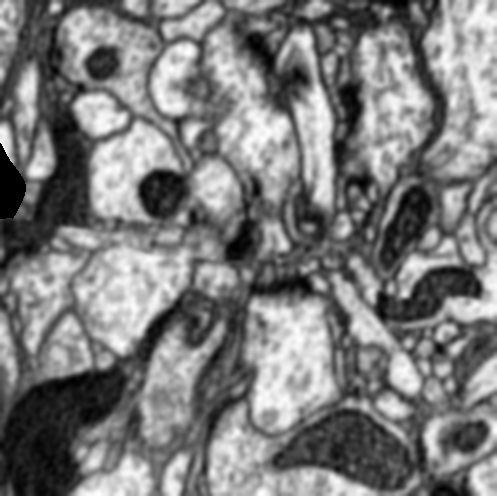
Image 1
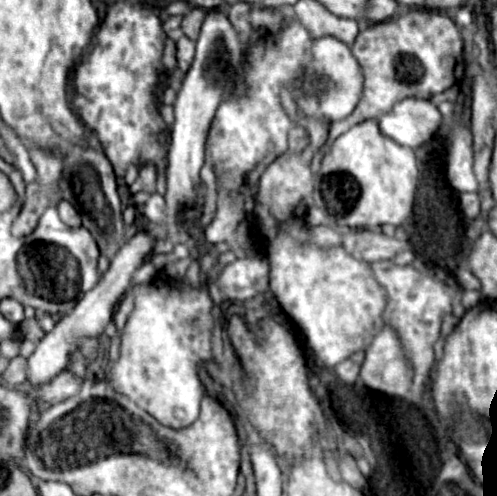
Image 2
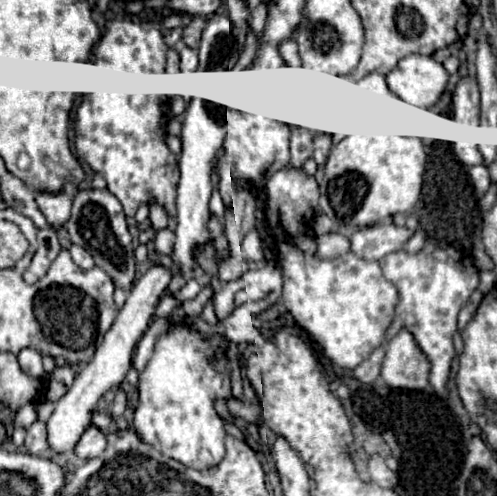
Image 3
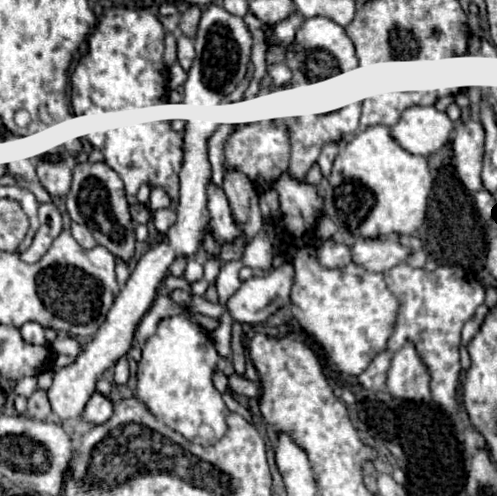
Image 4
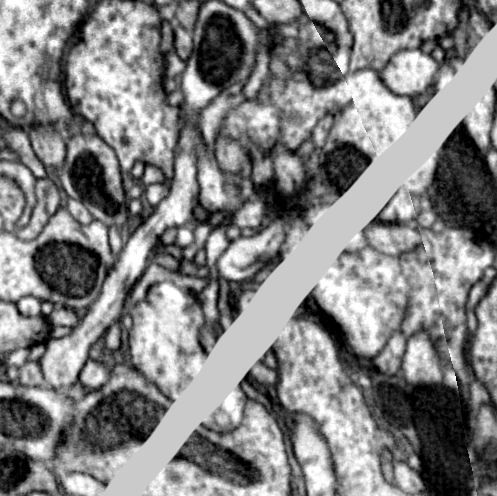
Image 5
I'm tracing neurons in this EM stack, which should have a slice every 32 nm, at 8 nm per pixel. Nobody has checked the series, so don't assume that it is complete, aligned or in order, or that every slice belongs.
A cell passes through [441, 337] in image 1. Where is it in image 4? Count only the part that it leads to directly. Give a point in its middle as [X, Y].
[32, 332]

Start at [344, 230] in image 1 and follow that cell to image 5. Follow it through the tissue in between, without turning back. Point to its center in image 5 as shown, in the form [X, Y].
[156, 192]

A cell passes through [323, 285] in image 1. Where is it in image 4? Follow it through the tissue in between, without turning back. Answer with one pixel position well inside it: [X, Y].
[171, 282]

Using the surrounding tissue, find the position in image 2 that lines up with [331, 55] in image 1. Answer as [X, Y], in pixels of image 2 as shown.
[184, 40]

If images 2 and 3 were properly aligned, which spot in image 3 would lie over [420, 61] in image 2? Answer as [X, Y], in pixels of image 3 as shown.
[421, 14]

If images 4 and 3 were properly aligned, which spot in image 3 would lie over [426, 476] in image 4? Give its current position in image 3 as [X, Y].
[421, 463]

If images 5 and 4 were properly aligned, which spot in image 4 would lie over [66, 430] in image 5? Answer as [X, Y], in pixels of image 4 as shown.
[74, 466]

